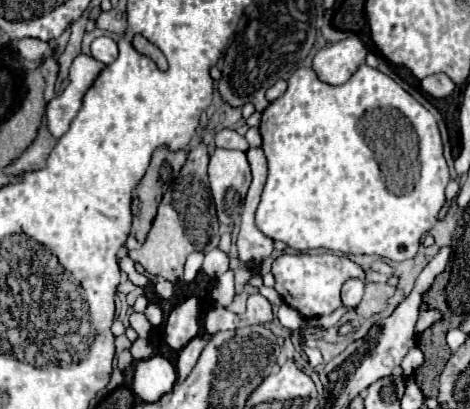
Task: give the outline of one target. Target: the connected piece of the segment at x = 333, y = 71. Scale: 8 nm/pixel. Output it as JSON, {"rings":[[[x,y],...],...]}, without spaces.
{"rings":[[[358,35],[320,49],[314,57],[316,75],[330,85],[342,85],[366,61],[366,47]]]}

